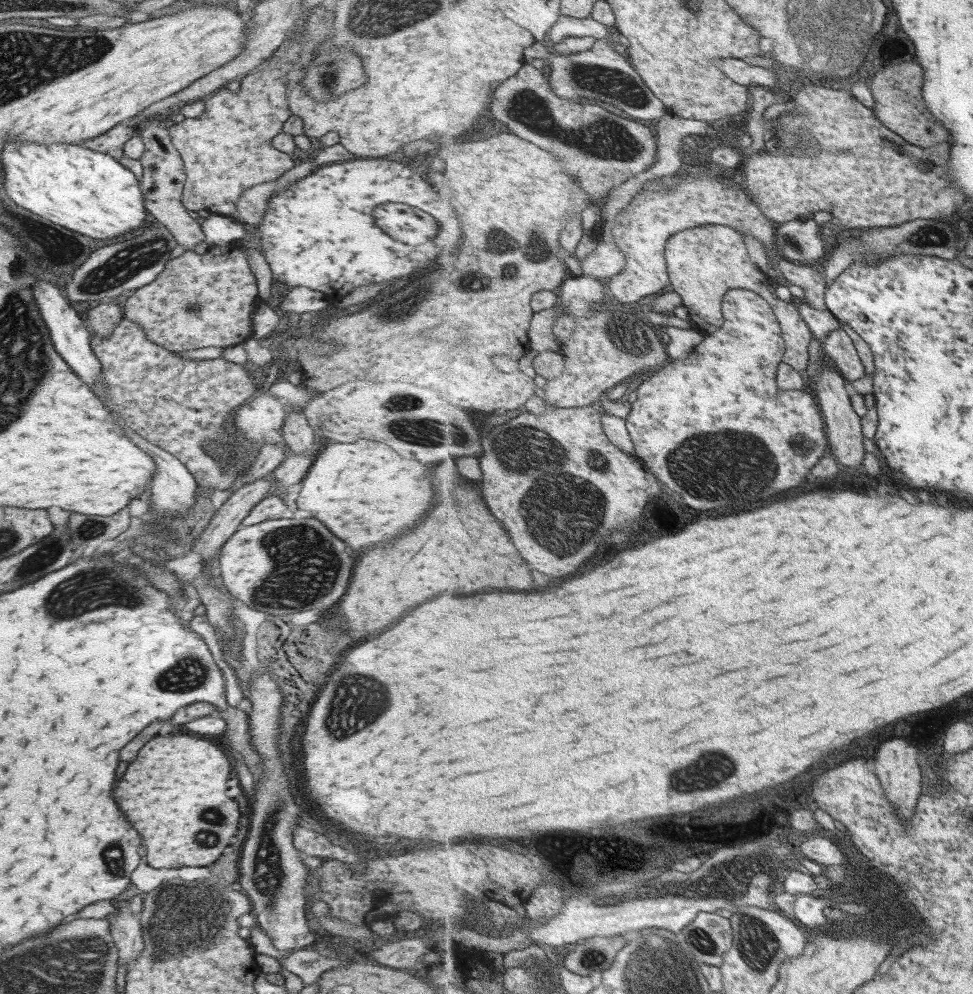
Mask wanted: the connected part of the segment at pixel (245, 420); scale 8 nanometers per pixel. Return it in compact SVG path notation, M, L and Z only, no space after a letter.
M267 393L259 395L258 397L251 400L249 403L244 403L234 412L235 425L238 430L243 430L241 434L243 438L247 439L247 442L251 444L278 444L282 442L282 434L280 433L280 428L282 422L284 421L284 416L286 412L282 401L279 397L272 396Z

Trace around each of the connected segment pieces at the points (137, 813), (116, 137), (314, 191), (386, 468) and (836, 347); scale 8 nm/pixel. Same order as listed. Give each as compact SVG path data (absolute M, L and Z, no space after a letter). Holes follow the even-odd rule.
M157 736L143 744L135 760L127 764L125 774L113 788L113 800L119 810L129 818L135 832L141 836L145 846L145 864L150 868L207 867L231 844L231 836L237 830L239 808L225 796L227 776L229 776L227 756L209 744L207 740L191 736Z
M119 123L107 132L101 133L99 136L84 140L81 145L91 151L100 151L101 153L107 154L118 162L123 156L123 144L135 135L135 130L131 127L122 126Z
M356 157L355 159L346 159L334 163L323 164L321 167L317 167L317 170L313 170L311 174L307 174L305 178L301 178L297 184L291 183L283 190L283 192L279 191L275 196L270 196L267 200L267 208L264 211L263 217L257 224L259 228L255 228L255 234L259 234L259 246L263 248L265 262L267 262L269 268L271 268L272 281L283 282L290 290L295 286L316 290L323 295L323 298L325 298L327 302L337 302L337 300L343 298L341 292L347 294L349 290L355 290L355 288L365 286L365 284L379 284L379 286L387 288L387 286L391 286L391 282L393 282L397 276L411 276L413 272L417 272L417 270L421 270L421 268L425 268L425 266L431 266L431 264L435 262L435 258L437 258L441 252L455 252L455 250L439 250L439 248L457 248L459 242L461 242L461 236L463 236L463 232L461 232L461 222L459 222L459 218L457 218L457 212L455 212L455 208L453 208L453 202L451 202L451 208L445 208L445 202L441 202L439 194L437 194L437 192L435 192L421 176L417 176L417 174L411 172L411 170L415 169L401 161L389 161L389 158ZM383 202L403 202L403 204L415 206L415 208L419 208L419 210L431 214L431 216L441 224L439 236L435 236L435 238L431 240L431 242L433 242L433 248L403 248L403 246L399 248L399 244L397 244L397 248L395 248L395 246L391 248L389 244L395 244L395 242L393 242L391 238L387 238L387 236L373 224L373 218L371 218L371 210L373 210L377 204L383 204Z
M371 440L323 446L300 481L295 508L307 510L353 550L363 550L401 534L431 506L429 468L415 460L405 460L385 444Z
M843 328L830 332L830 339L823 343L824 354L833 360L848 382L865 378L865 366L857 354L853 340Z

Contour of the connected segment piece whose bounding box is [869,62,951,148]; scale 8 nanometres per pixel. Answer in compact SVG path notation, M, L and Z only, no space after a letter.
M902 62L886 67L869 78L869 85L875 100L874 111L884 125L901 135L912 145L931 148L939 140L951 140L951 132L943 128L935 116L931 116L923 96L925 74L916 62Z

